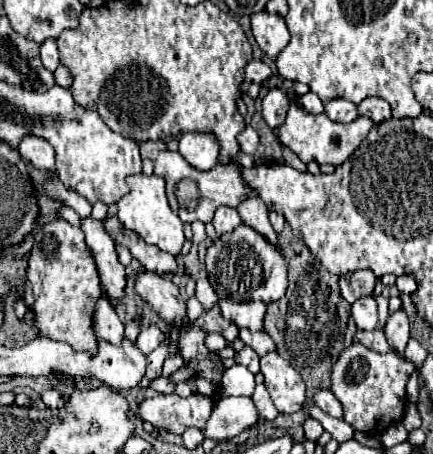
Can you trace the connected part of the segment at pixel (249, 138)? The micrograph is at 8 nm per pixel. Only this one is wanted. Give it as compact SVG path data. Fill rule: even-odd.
M247 125L247 127L237 135L237 143L239 143L239 147L241 147L243 153L253 155L255 149L257 149L257 145L259 145L259 135L257 135L257 131L255 131L253 127Z

